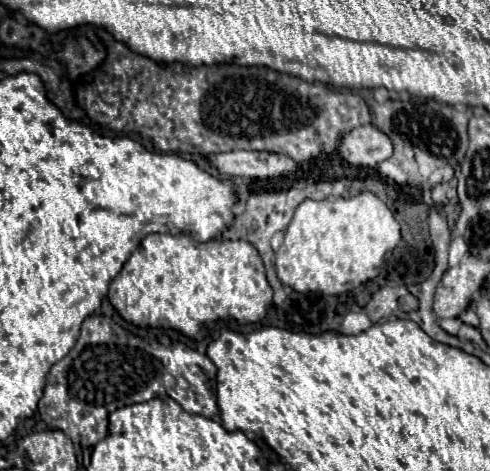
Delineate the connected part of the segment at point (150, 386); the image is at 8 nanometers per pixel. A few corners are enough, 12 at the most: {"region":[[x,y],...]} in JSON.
{"region":[[88,316],[38,412],[80,448],[162,392],[218,418],[214,362]]}

